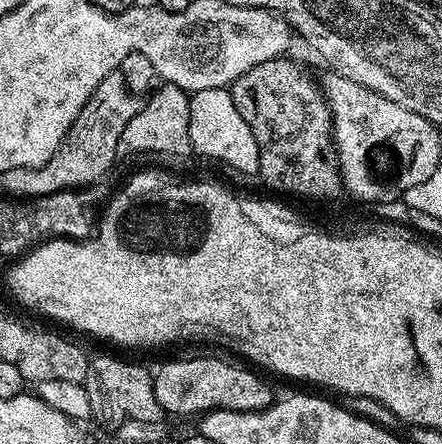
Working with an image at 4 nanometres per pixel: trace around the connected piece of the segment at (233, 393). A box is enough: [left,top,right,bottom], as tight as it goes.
[154,356,274,417]

